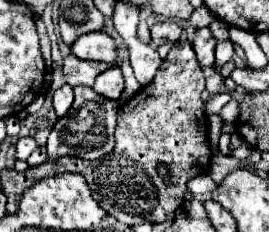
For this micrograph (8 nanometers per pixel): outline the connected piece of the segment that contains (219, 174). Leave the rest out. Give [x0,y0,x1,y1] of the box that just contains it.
[209,150,243,185]

